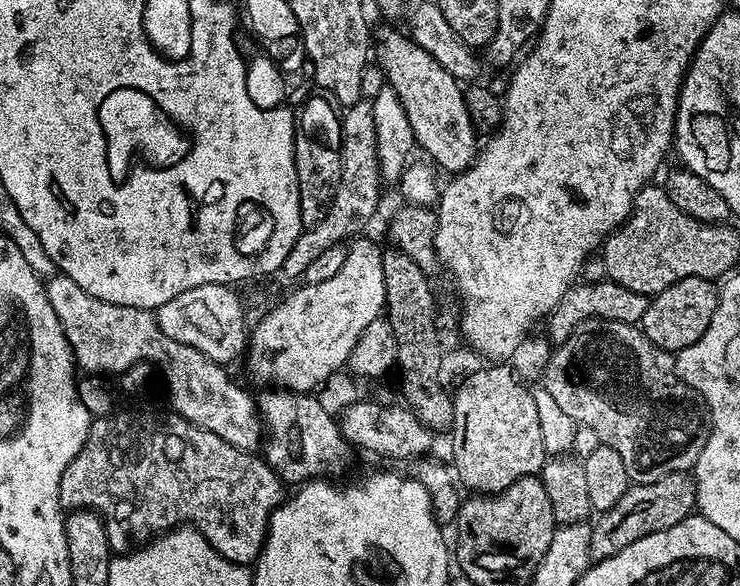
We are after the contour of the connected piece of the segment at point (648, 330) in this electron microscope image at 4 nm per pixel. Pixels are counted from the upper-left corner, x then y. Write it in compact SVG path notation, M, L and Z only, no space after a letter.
M687 276L674 282L674 286L666 286L666 290L649 299L648 309L640 319L638 327L646 334L646 338L650 338L650 342L654 342L654 346L658 346L664 352L675 354L694 346L694 342L698 342L702 334L706 334L719 301L720 293L713 281Z

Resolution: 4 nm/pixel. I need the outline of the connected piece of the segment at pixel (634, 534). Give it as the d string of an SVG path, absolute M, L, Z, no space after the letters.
M688 472L666 474L666 478L658 478L649 484L632 484L626 490L626 494L618 498L615 506L597 519L600 521L592 524L590 534L592 560L607 560L609 556L618 554L618 550L626 550L630 542L638 542L638 538L646 538L670 526L678 526L678 522L693 515L695 508L696 481Z

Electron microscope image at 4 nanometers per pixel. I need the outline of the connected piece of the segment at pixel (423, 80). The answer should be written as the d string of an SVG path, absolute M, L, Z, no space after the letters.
M392 26L384 27L388 28L374 36L374 60L384 71L387 87L398 94L406 118L410 118L416 148L424 151L437 169L445 168L448 174L465 172L476 159L478 133L472 124L472 115L466 110L461 81L446 74L446 70L442 70L422 46L415 44L411 36L403 31L395 32Z

